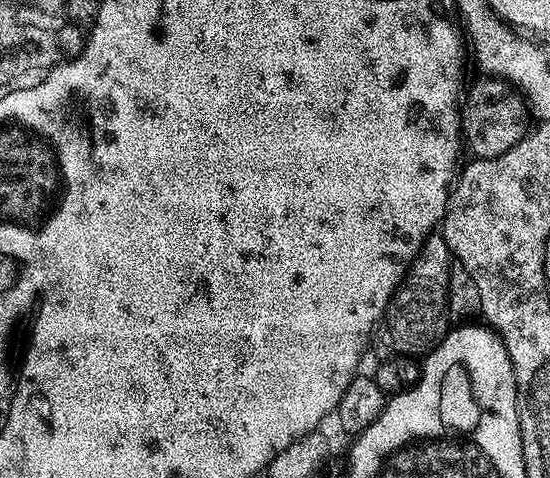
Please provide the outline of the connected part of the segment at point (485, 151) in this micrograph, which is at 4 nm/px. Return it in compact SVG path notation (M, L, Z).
M478 77L474 84L469 84L464 98L460 103L460 114L462 116L462 138L465 150L475 159L491 159L500 157L500 153L508 153L512 145L516 145L522 140L523 135L528 130L528 124L522 120L524 115L524 103L517 90L511 89L505 82L496 77Z

